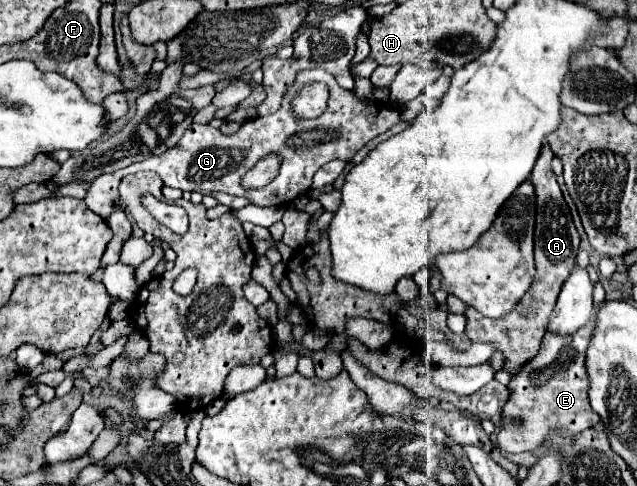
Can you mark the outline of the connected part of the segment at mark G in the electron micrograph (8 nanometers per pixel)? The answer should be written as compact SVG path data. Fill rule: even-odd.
M305 70L297 76L297 82L288 88L285 93L285 102L281 104L281 110L271 116L257 116L253 120L247 120L241 124L239 132L225 136L213 126L201 126L201 124L191 124L189 130L183 134L179 144L165 154L151 156L143 162L131 164L129 168L117 170L113 174L103 174L99 176L87 190L85 194L85 204L89 210L99 214L101 218L109 218L115 210L121 208L119 204L119 192L117 186L127 174L135 174L139 170L153 170L157 172L165 186L173 186L179 190L187 192L199 192L203 196L215 194L215 192L225 192L233 196L243 196L249 200L251 206L261 206L261 208L289 208L295 198L307 194L311 190L311 178L313 174L327 164L329 160L345 160L351 162L353 156L373 138L385 134L391 126L395 126L401 120L401 114L397 110L385 108L381 104L371 104L365 106L359 102L355 92L343 90L335 78L325 72L325 70ZM311 82L323 82L329 88L329 102L327 110L313 120L297 118L291 108L291 100L307 84ZM269 150L277 150L281 154L281 170L277 178L265 186L265 190L241 190L241 174L261 158L261 154L267 154Z

